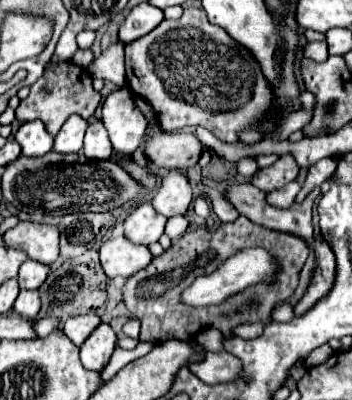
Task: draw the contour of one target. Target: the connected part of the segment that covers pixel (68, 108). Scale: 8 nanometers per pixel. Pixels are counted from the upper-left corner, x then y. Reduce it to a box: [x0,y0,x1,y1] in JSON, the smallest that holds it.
[16,61,100,137]

